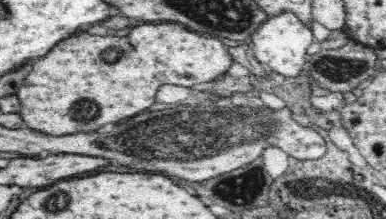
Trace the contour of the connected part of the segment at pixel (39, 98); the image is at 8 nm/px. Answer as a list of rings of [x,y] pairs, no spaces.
[[[178,23],[134,27],[130,31],[130,43],[126,37],[100,37],[88,33],[80,33],[80,37],[60,41],[50,53],[34,63],[30,75],[24,79],[22,87],[18,87],[17,96],[22,105],[19,114],[25,125],[31,130],[42,131],[48,135],[96,131],[106,123],[118,123],[122,117],[132,117],[148,109],[156,99],[158,85],[144,84],[172,83],[191,88],[196,83],[216,81],[226,74],[233,63],[230,52],[218,39],[196,35]]]

